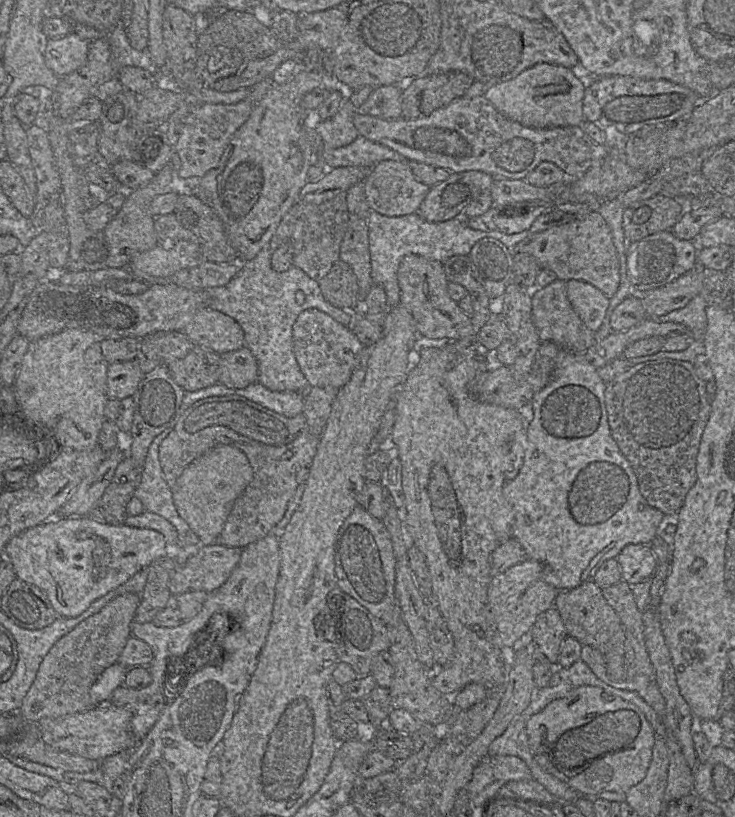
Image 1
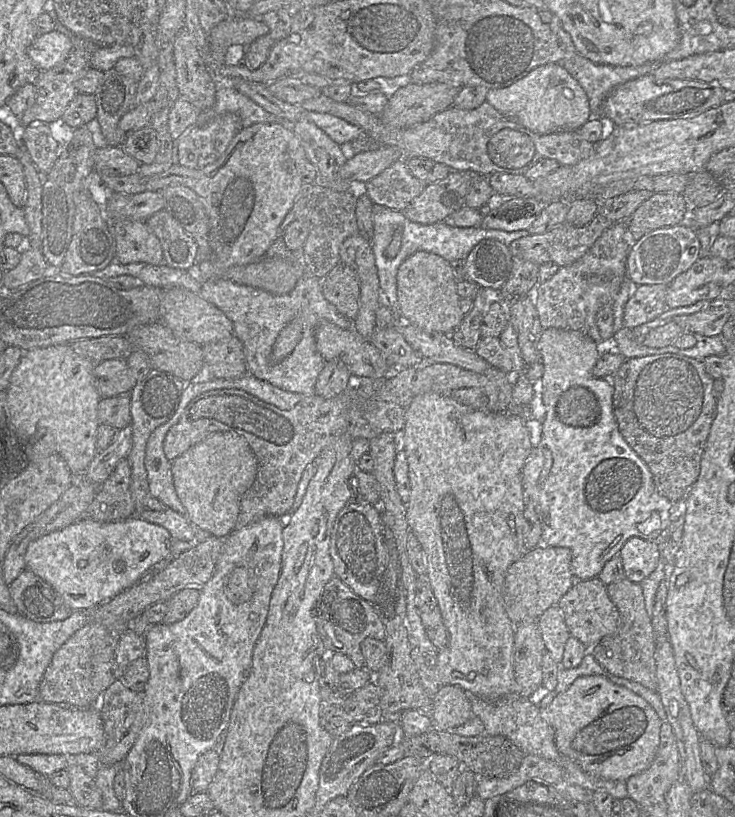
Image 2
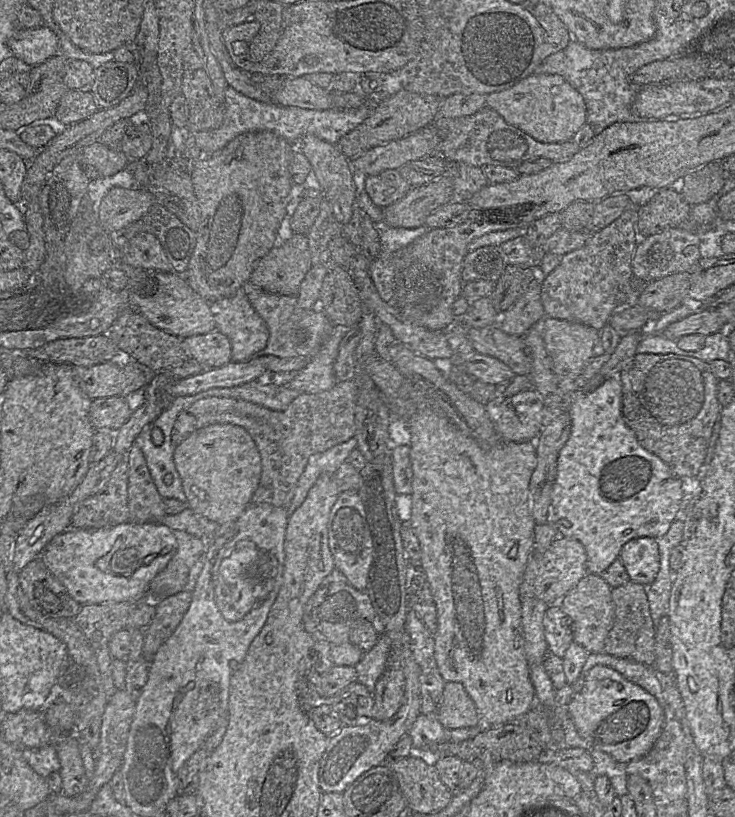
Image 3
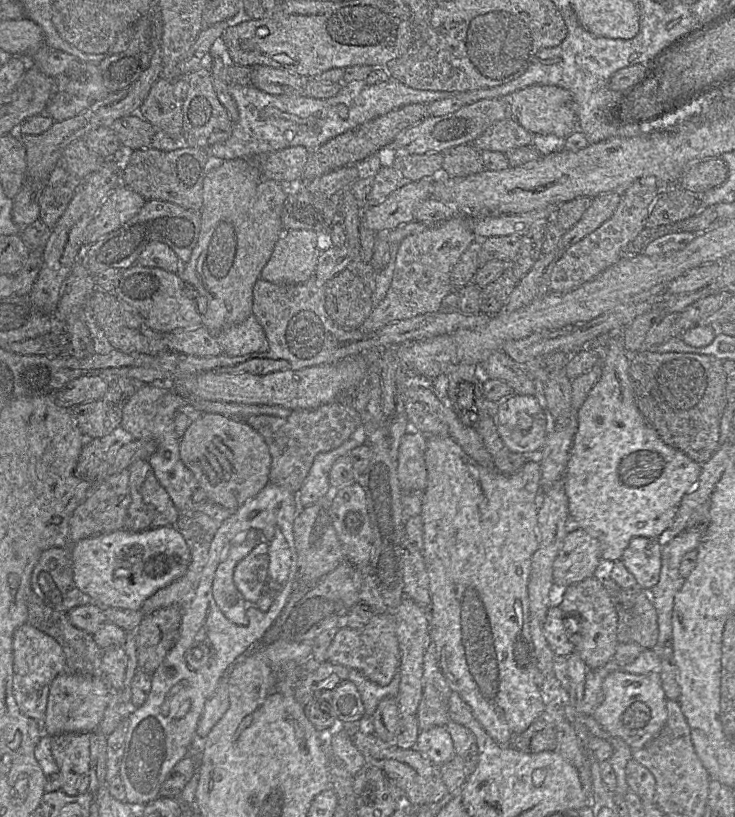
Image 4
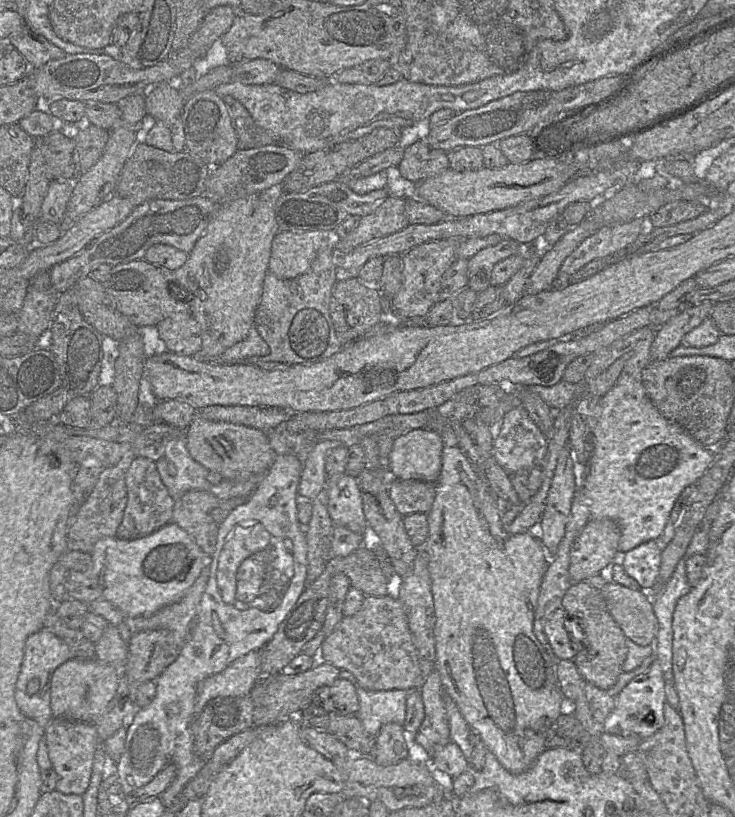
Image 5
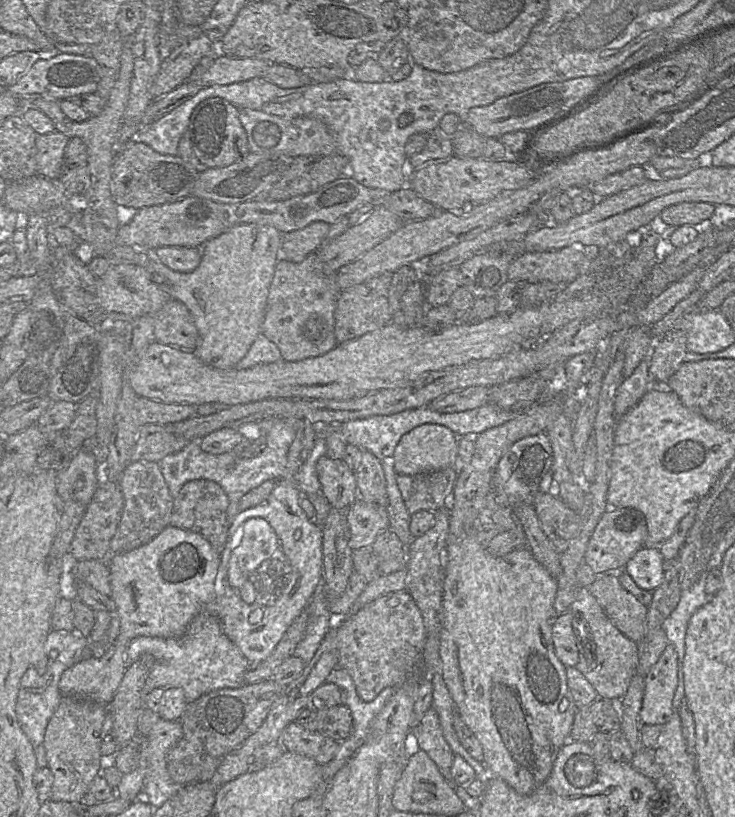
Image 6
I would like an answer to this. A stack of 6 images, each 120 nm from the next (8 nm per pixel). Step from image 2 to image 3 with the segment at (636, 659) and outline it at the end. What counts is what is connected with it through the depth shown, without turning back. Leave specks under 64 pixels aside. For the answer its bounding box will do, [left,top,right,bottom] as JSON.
[603,581,655,668]

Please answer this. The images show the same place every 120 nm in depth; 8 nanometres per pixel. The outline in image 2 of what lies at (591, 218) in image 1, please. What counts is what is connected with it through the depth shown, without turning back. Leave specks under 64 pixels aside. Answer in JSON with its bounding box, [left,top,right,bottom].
[509,213,615,267]

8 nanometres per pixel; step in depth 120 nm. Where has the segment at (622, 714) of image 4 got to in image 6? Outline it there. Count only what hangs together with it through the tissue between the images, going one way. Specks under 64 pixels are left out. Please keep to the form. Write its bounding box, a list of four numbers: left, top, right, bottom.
[640,644,678,725]

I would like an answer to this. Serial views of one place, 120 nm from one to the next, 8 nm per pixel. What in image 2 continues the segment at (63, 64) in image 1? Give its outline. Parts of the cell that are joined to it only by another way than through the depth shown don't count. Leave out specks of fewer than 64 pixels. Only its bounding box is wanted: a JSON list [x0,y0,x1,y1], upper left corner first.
[28,29,74,70]

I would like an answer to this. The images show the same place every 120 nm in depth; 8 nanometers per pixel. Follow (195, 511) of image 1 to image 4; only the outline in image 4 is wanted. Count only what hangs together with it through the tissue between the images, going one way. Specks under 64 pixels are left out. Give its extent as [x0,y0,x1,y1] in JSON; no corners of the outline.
[180,413,271,511]

